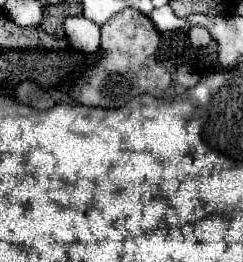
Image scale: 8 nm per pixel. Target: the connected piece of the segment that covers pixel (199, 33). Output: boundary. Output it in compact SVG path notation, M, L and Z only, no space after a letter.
M192 26L192 28L190 28L190 32L188 32L188 36L190 36L192 46L196 46L196 48L208 46L208 44L210 44L210 40L212 40L212 36L210 36L208 28L204 28L204 26Z

